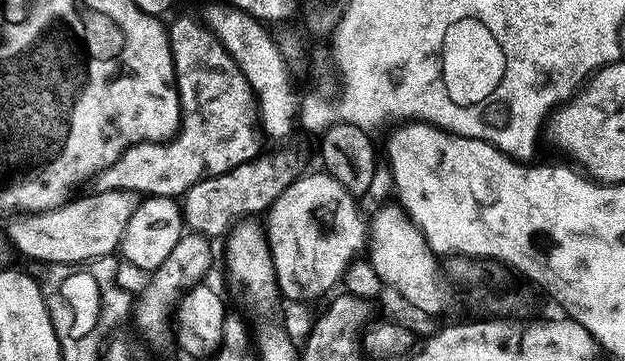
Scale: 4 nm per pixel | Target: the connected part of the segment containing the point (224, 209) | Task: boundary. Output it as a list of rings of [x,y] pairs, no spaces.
[[[275,154],[269,158],[254,158],[229,172],[193,184],[193,188],[189,188],[181,198],[186,229],[202,234],[208,240],[222,239],[237,220],[247,220],[270,210],[277,196],[281,196],[287,185],[295,181],[300,173],[298,170],[299,162],[293,155]]]

